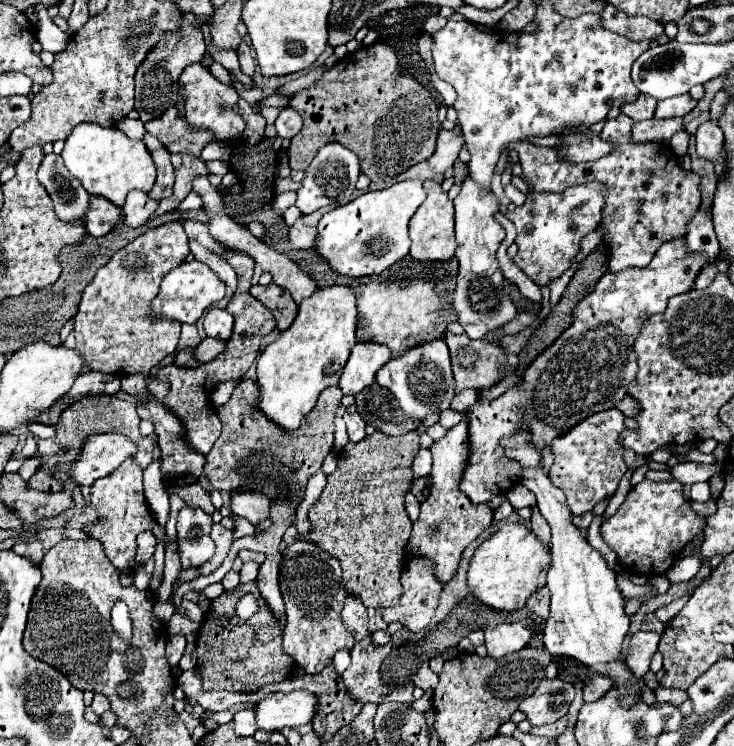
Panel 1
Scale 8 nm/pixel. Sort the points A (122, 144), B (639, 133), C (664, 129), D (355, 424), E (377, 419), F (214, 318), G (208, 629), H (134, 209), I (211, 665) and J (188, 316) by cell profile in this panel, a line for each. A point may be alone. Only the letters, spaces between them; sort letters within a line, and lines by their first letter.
A
B C
D
E
F
G I
H
J

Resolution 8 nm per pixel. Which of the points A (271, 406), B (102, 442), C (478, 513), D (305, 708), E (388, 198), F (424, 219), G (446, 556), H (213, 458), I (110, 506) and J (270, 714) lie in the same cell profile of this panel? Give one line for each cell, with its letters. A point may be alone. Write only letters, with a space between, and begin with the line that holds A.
A
B
C G
D J
E
F
H
I

